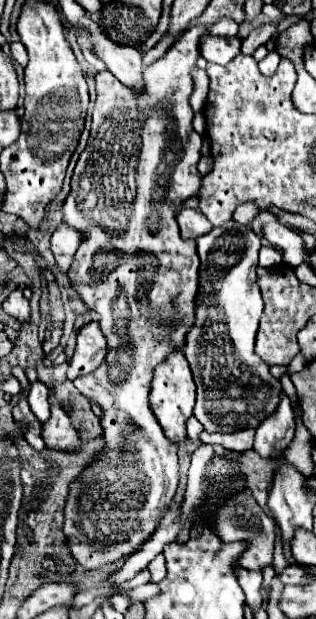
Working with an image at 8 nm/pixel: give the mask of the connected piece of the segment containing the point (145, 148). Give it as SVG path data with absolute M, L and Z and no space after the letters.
M219 18L211 26L185 30L163 58L147 66L143 72L143 94L137 94L129 86L125 88L125 84L121 84L111 72L99 72L95 76L97 100L93 108L91 136L73 170L71 192L63 200L63 222L67 226L61 224L51 236L51 252L57 270L65 272L71 264L67 270L71 286L83 304L99 316L99 328L107 338L105 362L95 372L73 380L75 388L103 410L99 424L103 428L105 448L95 452L91 462L85 464L81 474L71 482L63 508L63 534L69 540L67 544L73 558L87 570L139 550L155 532L161 514L169 508L179 486L177 446L167 440L149 406L149 386L155 368L165 362L171 352L185 346L187 332L195 324L195 300L199 294L197 248L193 240L183 240L179 236L175 214L183 200L199 192L201 184L197 172L201 136L193 130L191 120L206 103L209 78L205 70L197 67L197 60L201 58L199 44L203 36L237 36L237 30L239 24L233 18Z

